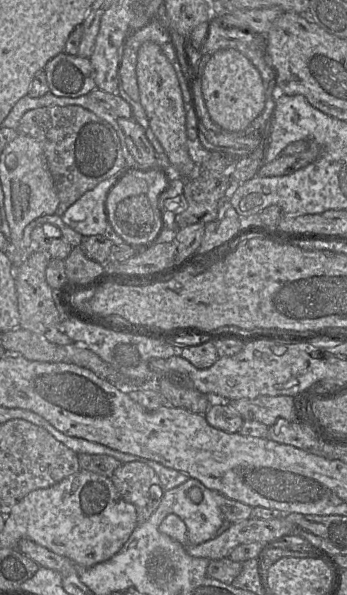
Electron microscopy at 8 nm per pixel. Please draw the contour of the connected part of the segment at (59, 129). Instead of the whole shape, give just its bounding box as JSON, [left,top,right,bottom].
[16,106,127,217]

